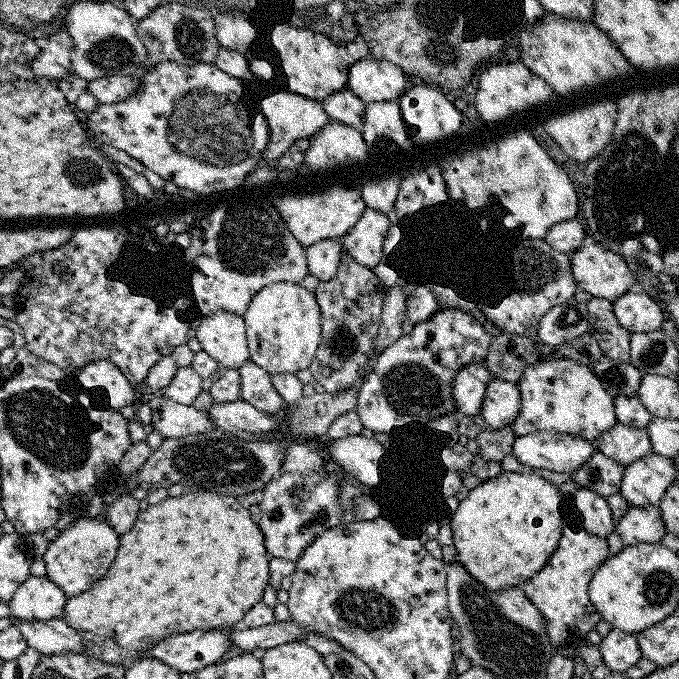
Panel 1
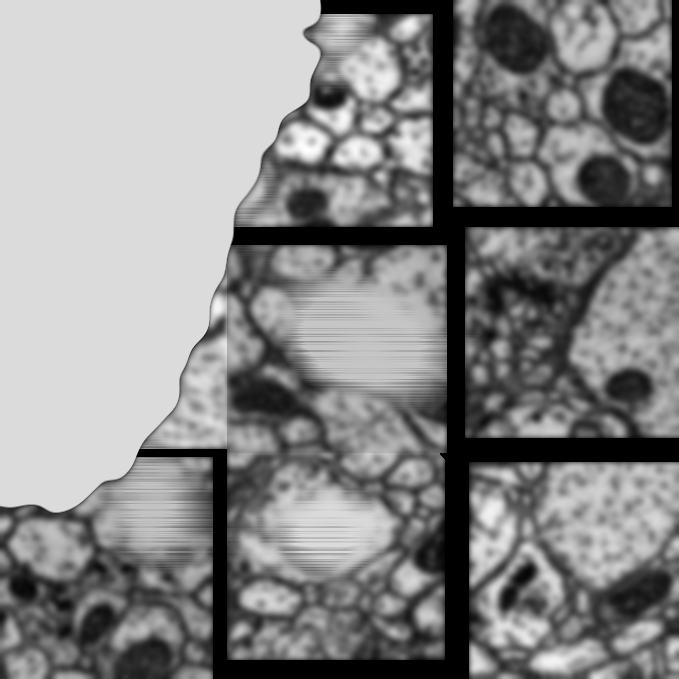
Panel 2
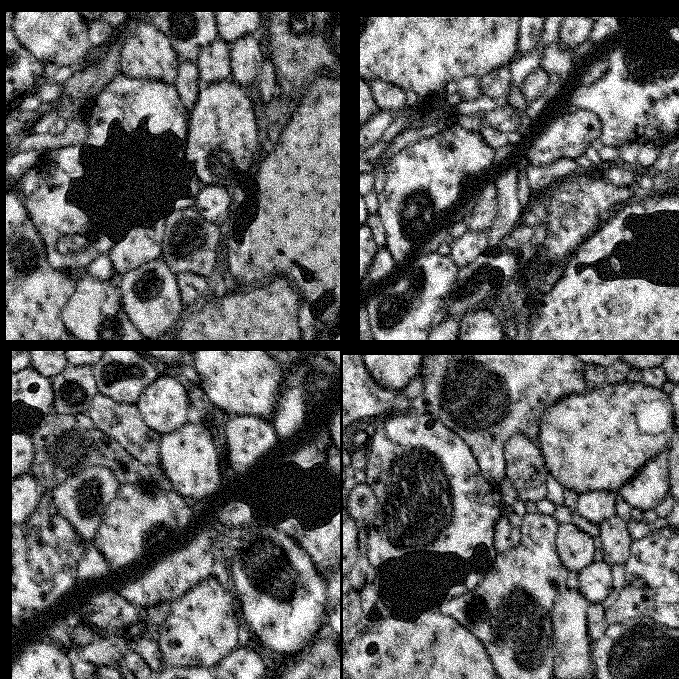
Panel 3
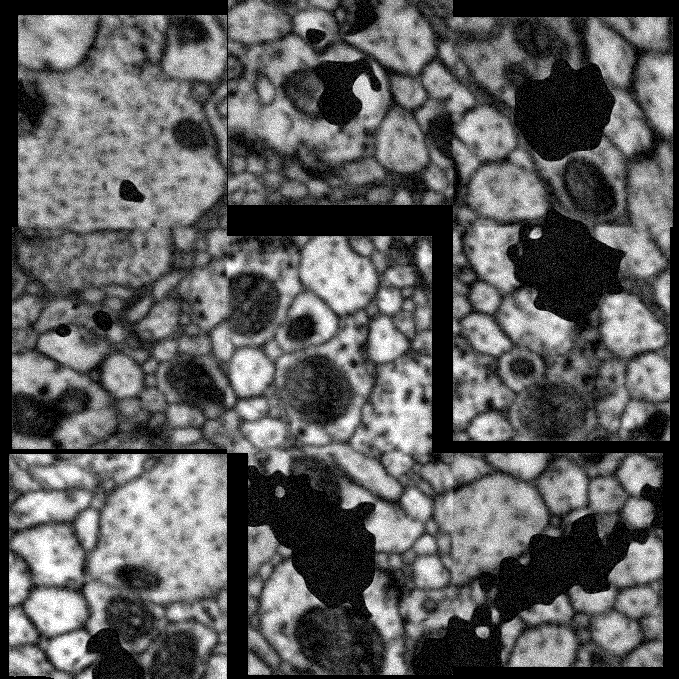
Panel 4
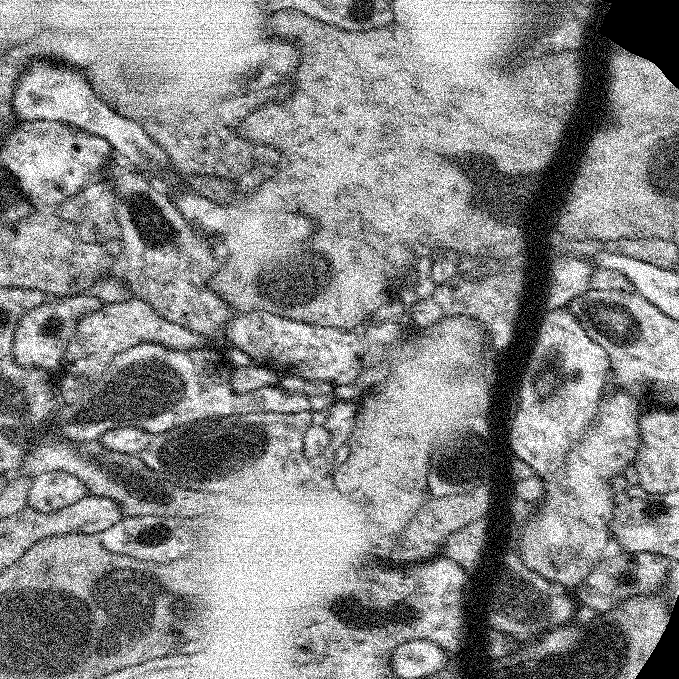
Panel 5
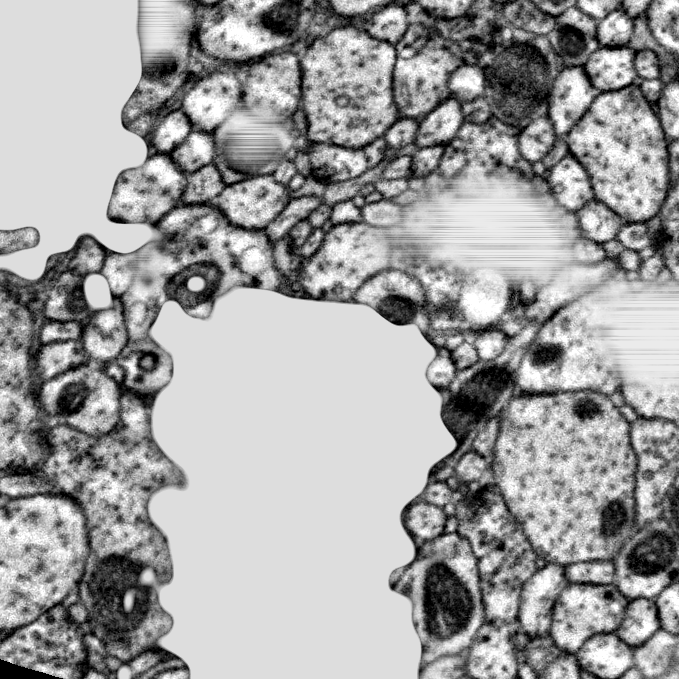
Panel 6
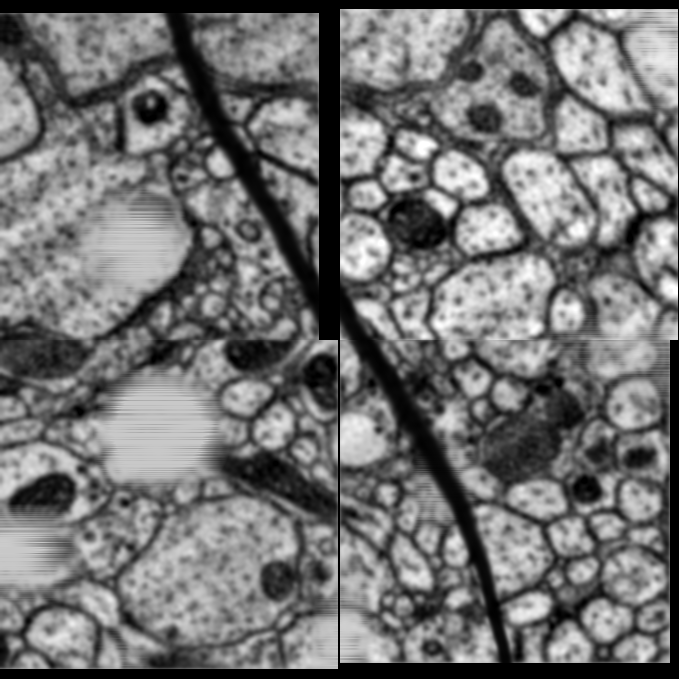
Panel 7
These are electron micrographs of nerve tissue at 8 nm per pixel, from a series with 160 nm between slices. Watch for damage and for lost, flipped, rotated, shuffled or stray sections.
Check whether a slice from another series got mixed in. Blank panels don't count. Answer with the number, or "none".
5

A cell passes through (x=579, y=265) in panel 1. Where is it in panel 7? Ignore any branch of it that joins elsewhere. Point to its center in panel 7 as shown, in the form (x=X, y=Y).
(x=610, y=352)

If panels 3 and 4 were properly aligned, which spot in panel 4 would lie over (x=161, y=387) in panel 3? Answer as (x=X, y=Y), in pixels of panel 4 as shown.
(x=660, y=387)

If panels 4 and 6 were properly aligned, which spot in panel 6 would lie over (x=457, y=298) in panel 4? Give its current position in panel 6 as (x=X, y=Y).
(x=397, y=158)

